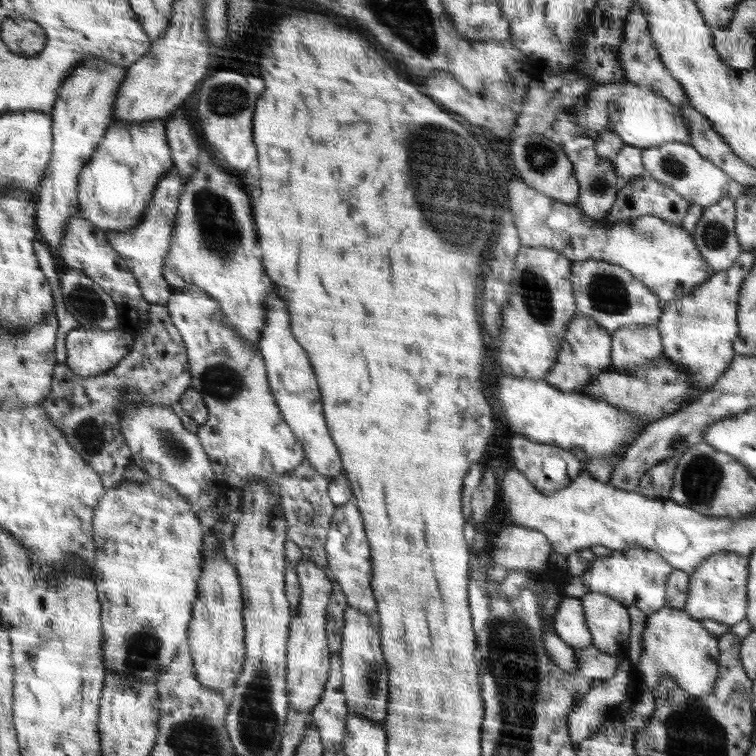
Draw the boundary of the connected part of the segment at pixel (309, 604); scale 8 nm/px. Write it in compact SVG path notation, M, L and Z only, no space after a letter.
M302 559L297 563L297 576L301 584L301 602L298 613L292 617L288 635L288 704L301 713L312 712L324 698L325 686L332 670L332 652L327 645L326 610L332 594L331 582L313 561Z

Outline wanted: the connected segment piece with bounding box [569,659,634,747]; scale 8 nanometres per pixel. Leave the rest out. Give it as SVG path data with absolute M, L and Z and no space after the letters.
M624 659L612 679L598 681L581 698L578 708L569 715L569 734L574 747L599 731L610 709L621 708L628 695L633 667L629 659Z

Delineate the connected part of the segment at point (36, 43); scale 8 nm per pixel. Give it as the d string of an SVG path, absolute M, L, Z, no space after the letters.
M15 17L4 22L2 37L15 53L24 56L36 56L47 47L50 30L43 24Z

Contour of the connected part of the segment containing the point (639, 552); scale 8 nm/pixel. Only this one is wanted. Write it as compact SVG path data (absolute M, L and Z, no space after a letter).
M641 546L613 551L613 555L606 557L596 557L592 565L579 577L586 584L590 591L608 595L614 600L620 601L625 606L634 603L646 614L654 614L660 611L664 604L664 586L668 574L673 572L673 566L669 564L659 554Z

